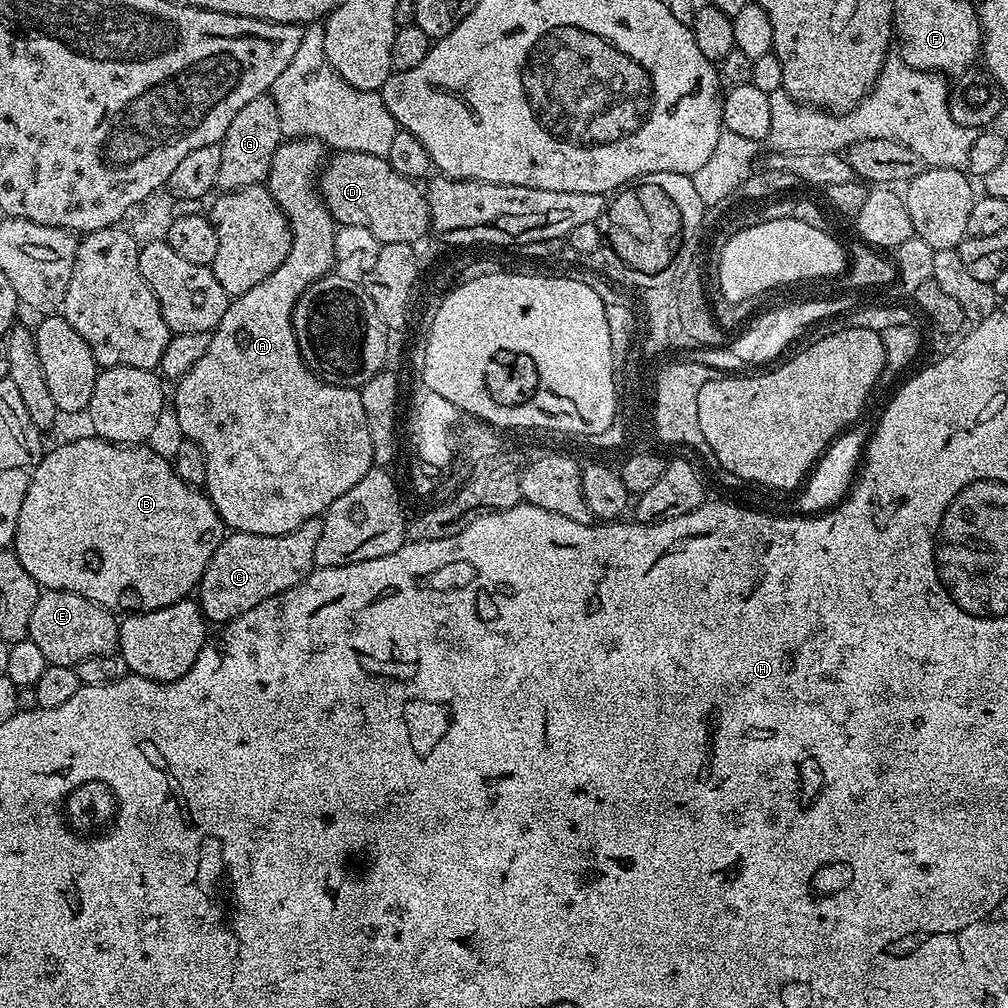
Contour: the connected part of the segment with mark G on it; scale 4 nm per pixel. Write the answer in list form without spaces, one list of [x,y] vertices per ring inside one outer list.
[[[265,94],[254,98],[254,102],[242,106],[242,111],[230,122],[230,130],[226,130],[220,144],[222,150],[222,167],[218,170],[216,188],[221,193],[237,192],[246,186],[264,184],[272,169],[274,154],[280,149],[285,139],[282,122],[278,114],[278,106],[271,95]]]

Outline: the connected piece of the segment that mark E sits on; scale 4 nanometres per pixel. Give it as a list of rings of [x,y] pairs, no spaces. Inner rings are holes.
[[[57,588],[41,591],[38,603],[34,606],[34,615],[30,618],[28,639],[34,641],[46,658],[46,662],[54,666],[70,666],[75,668],[82,658],[94,658],[98,654],[117,651],[120,643],[120,620],[117,613],[95,604],[90,598],[73,592],[63,592]]]

